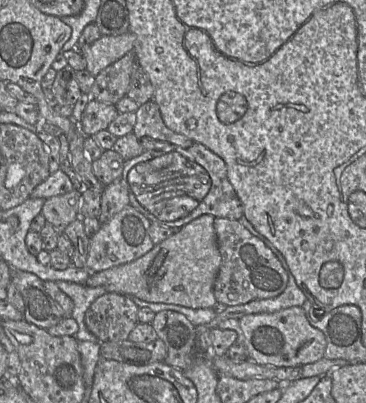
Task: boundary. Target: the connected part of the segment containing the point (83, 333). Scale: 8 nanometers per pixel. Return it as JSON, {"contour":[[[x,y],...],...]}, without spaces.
{"contour":[[[56,281],[57,286],[69,296],[73,303],[74,308],[71,317],[78,324],[78,333],[76,339],[81,341],[97,341],[97,338],[91,334],[85,324],[85,314],[91,304],[107,293],[107,290],[103,287],[88,287],[86,284],[78,284],[68,281]]]}

